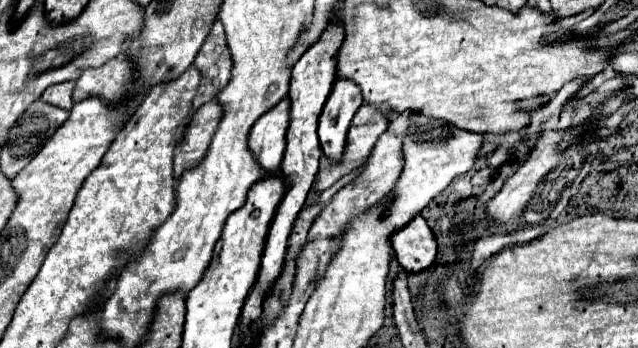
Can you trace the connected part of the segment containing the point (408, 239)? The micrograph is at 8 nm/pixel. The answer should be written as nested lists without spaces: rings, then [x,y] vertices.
[[[416,216],[408,226],[392,236],[392,248],[404,272],[422,272],[434,266],[438,244],[422,216]]]

